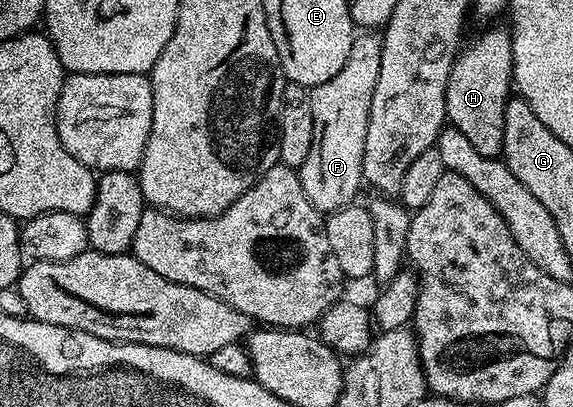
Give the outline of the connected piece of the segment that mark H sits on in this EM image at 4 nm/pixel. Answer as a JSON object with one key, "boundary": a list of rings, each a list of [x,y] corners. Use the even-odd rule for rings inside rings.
{"boundary":[[[491,25],[488,31],[483,31],[471,44],[464,46],[456,54],[455,63],[451,66],[449,81],[445,89],[445,109],[447,123],[456,127],[461,137],[467,138],[469,145],[477,149],[485,157],[499,157],[503,154],[505,141],[505,105],[513,95],[513,45],[511,33],[506,26]]]}

